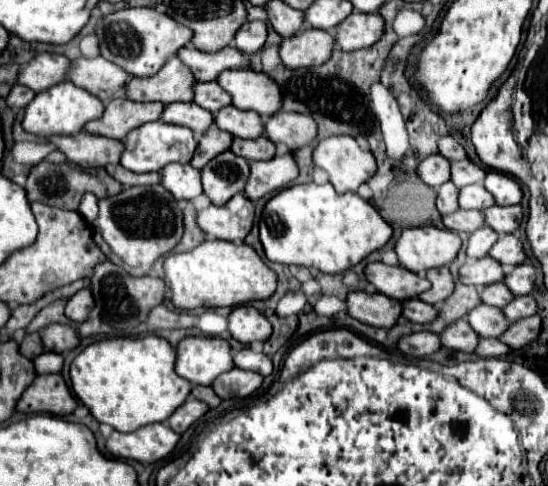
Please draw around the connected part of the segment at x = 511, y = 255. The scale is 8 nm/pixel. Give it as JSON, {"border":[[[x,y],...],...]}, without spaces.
{"border":[[[506,234],[506,236],[498,238],[494,248],[490,250],[490,256],[496,258],[506,268],[512,268],[512,266],[528,262],[528,256],[526,256],[526,250],[524,250],[522,242],[512,234]]]}

